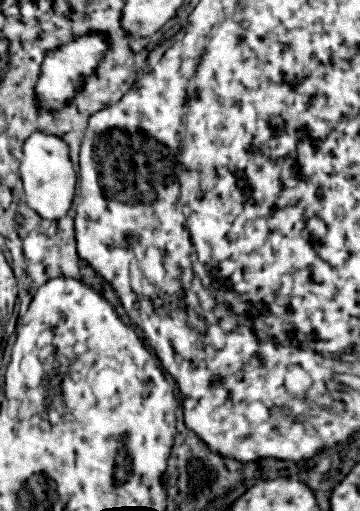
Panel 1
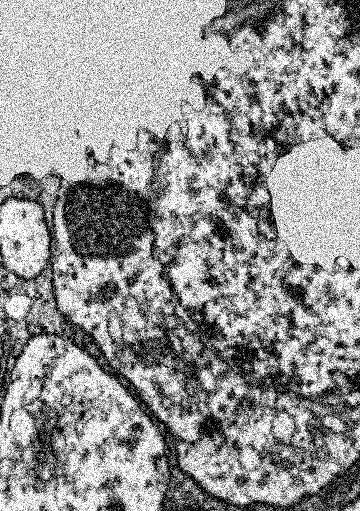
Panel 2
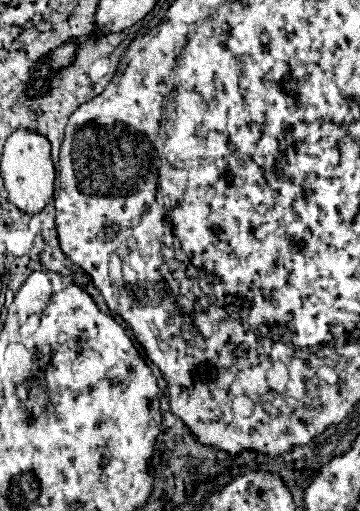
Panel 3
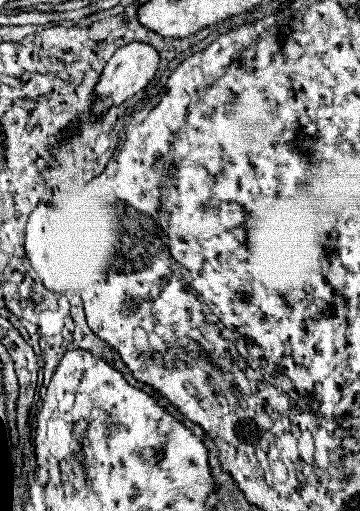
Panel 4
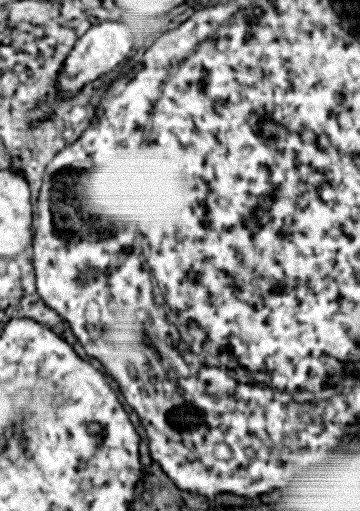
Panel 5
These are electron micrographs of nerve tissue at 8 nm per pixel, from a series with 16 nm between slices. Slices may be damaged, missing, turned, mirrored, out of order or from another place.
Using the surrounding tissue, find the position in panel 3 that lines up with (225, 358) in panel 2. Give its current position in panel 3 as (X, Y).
(223, 304)

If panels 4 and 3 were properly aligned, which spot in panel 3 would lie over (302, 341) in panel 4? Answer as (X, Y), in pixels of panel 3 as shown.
(272, 274)

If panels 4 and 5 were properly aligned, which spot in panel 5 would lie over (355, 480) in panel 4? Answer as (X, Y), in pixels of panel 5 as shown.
(309, 454)

